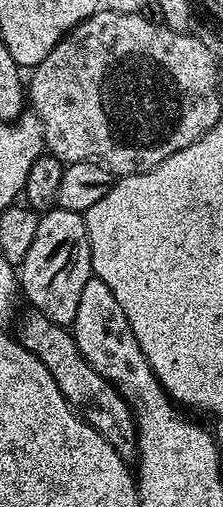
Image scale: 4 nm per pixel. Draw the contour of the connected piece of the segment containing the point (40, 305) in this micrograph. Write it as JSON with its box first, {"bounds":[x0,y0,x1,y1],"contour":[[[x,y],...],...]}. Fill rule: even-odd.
{"bounds":[19,206,92,328],"contour":[[[59,206],[44,212],[39,229],[35,229],[35,242],[19,268],[19,287],[29,298],[28,306],[61,327],[72,328],[79,297],[83,297],[83,285],[87,285],[92,275],[91,245],[84,214]]]}

